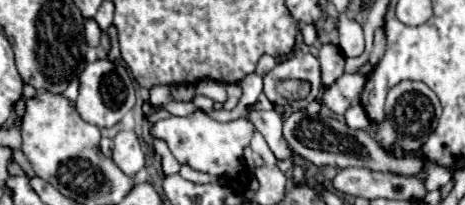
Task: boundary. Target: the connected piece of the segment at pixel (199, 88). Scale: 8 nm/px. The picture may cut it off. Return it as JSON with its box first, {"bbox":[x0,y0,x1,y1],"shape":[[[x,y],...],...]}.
{"bbox":[195,81,227,103],"shape":[[[199,81],[195,85],[195,93],[197,95],[205,95],[213,101],[219,101],[219,103],[225,103],[227,101],[227,91],[225,91],[225,83],[219,83],[219,81]]]}

